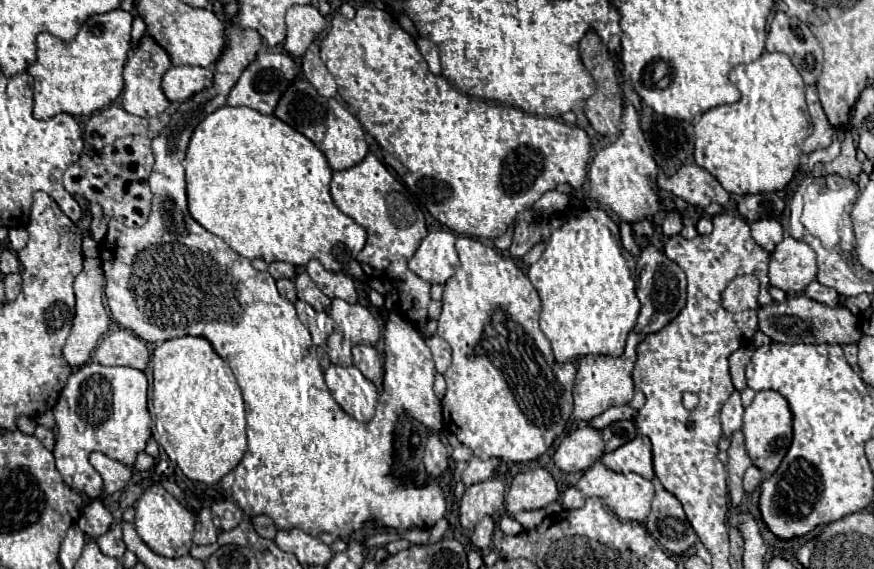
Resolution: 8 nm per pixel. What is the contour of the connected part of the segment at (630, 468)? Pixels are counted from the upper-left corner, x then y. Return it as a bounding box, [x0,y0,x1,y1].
[602,436,654,480]

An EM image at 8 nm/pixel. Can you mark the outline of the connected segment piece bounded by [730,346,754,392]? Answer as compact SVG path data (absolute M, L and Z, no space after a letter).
M742 346L740 350L736 350L732 356L730 356L730 372L732 372L732 382L736 386L738 392L742 392L746 388L746 376L744 376L744 370L746 370L746 364L750 362L752 358L752 348L750 346Z

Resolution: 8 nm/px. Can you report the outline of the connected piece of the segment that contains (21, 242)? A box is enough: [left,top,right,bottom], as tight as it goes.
[8,228,28,252]

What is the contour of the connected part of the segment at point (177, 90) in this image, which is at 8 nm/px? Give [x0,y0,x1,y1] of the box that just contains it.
[162,66,212,102]

